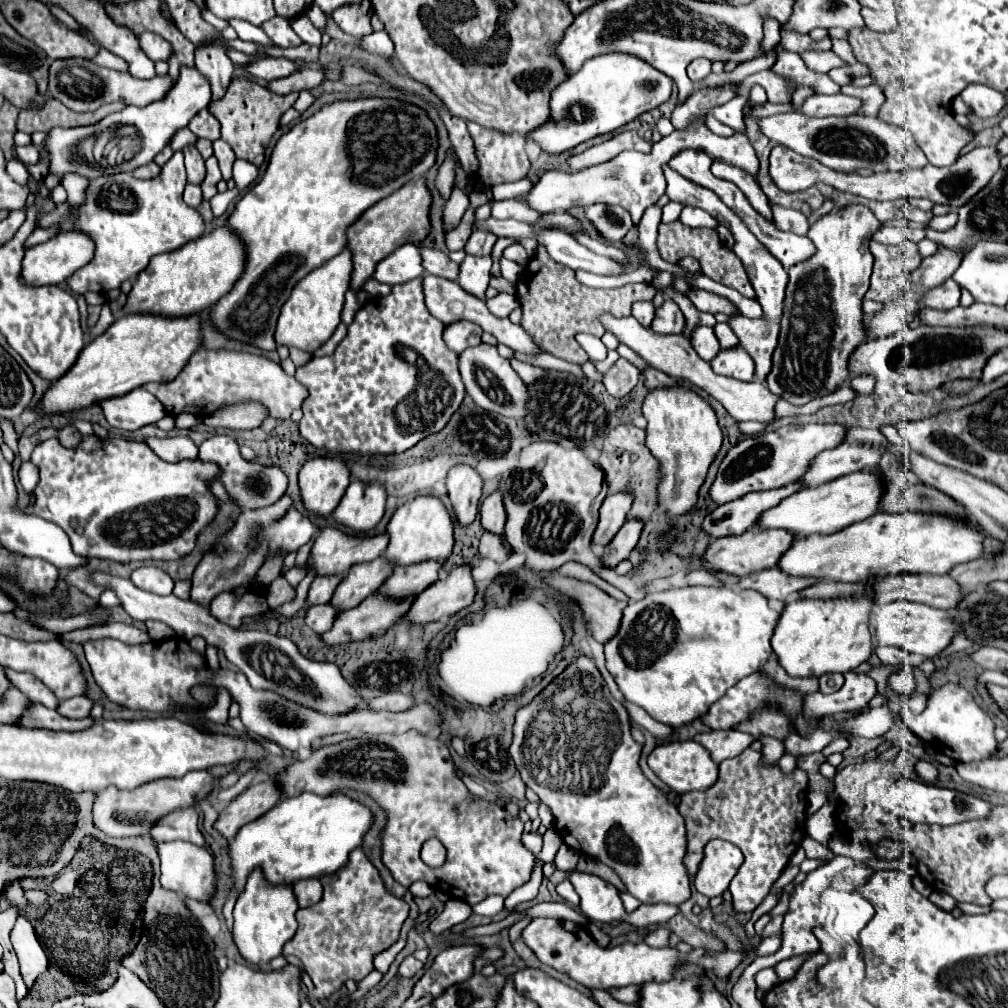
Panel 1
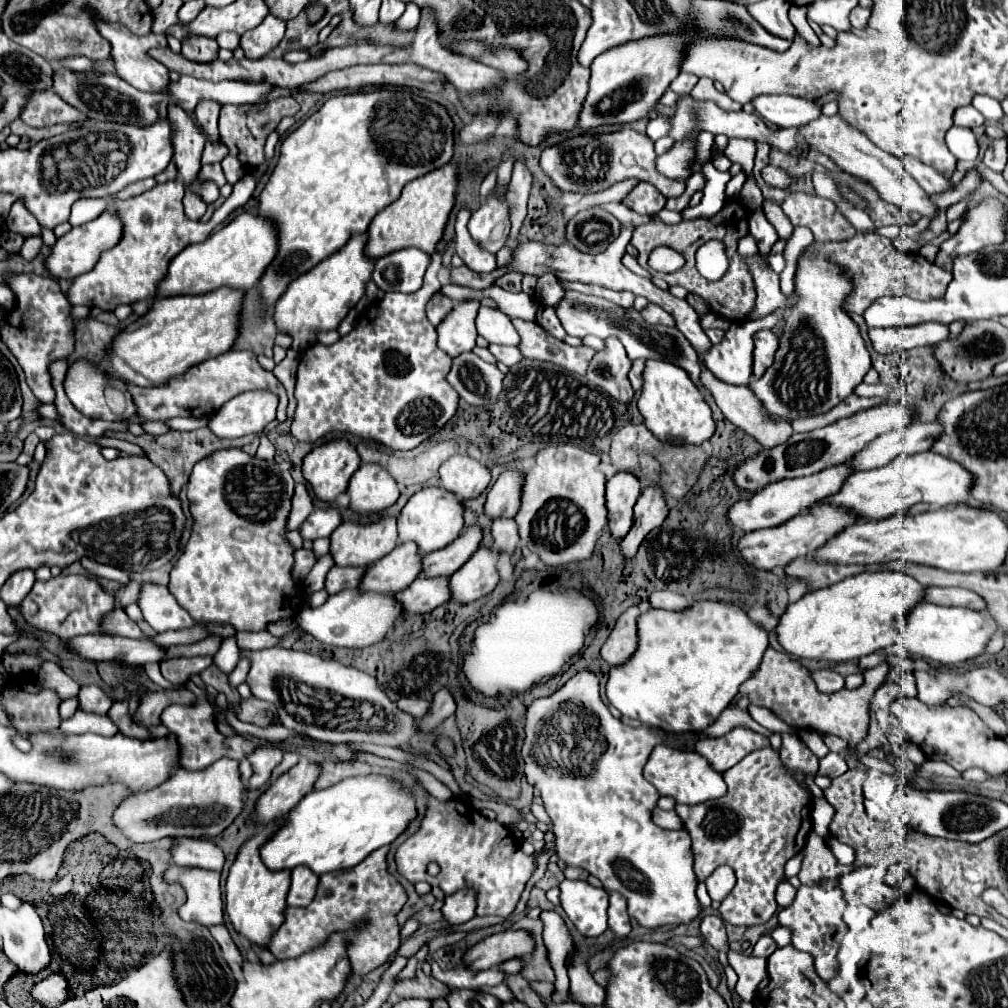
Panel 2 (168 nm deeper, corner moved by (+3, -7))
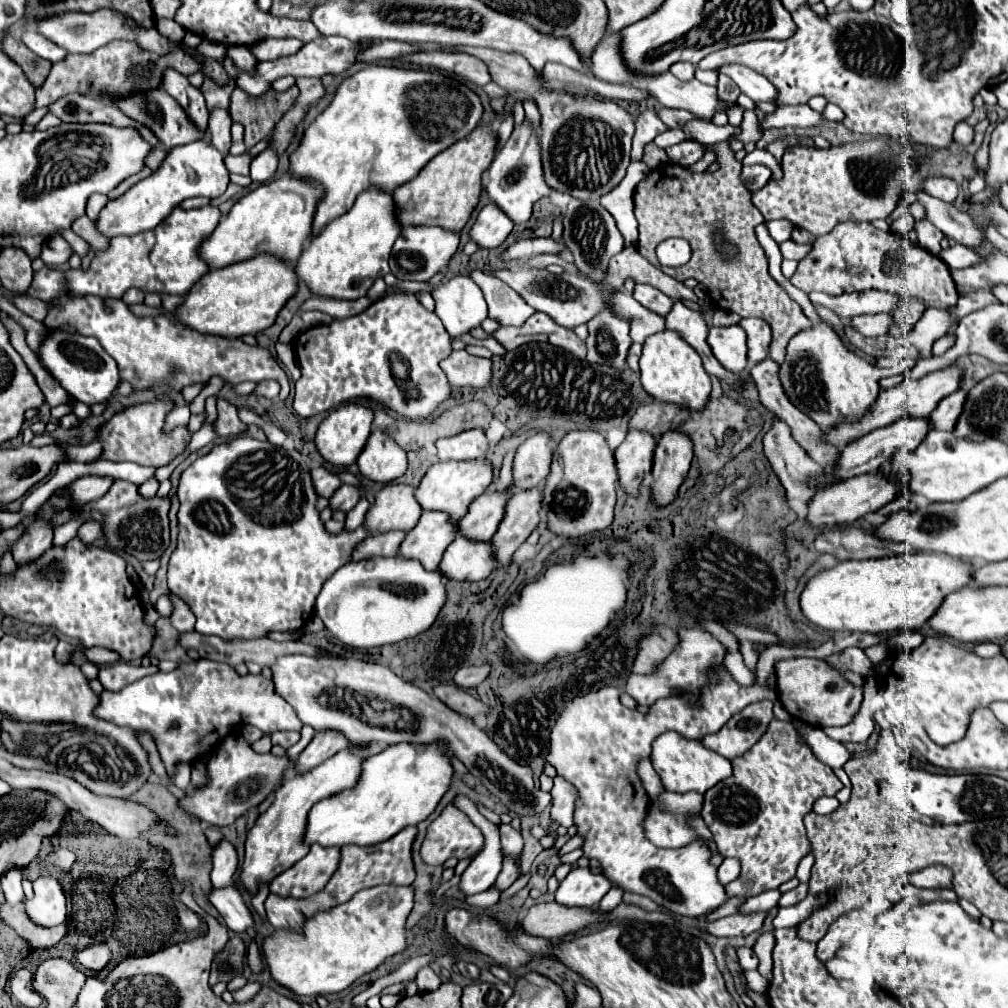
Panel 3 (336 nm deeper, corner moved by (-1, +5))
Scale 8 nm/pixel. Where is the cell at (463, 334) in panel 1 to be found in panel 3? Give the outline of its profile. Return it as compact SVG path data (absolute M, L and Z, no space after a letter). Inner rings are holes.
M453 277L447 283L441 283L433 291L433 299L435 299L435 315L443 321L447 333L455 339L469 333L473 327L479 327L487 317L487 303L483 299L483 291L469 277Z

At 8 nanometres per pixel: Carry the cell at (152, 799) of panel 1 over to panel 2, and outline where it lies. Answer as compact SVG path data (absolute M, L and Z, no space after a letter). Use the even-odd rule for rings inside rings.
M223 757L201 771L177 769L173 777L159 787L127 797L117 807L113 821L125 837L133 839L133 843L149 843L163 837L215 837L223 833L243 811L245 789L247 787L239 773L239 761Z

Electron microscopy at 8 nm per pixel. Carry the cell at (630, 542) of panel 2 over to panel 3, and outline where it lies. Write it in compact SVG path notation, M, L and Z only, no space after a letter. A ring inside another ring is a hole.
M669 431L659 439L655 447L651 483L651 503L655 507L665 507L665 503L675 499L683 477L691 467L691 459L693 443L687 435Z

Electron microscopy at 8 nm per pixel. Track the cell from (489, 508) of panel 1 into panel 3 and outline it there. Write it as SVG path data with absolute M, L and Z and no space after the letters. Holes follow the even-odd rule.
M535 433L515 453L513 459L513 487L515 491L527 491L541 487L549 475L553 449L547 433Z

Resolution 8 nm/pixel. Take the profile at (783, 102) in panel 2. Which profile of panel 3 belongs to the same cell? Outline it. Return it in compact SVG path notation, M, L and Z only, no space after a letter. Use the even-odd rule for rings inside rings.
M727 65L719 73L729 75L737 83L737 87L747 97L751 97L755 103L763 103L763 101L775 103L775 99L777 99L777 89L769 83L769 79L765 79L759 73L753 73L749 67L743 67L743 65Z

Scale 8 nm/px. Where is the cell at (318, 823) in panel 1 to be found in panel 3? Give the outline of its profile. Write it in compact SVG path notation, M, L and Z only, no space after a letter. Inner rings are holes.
M389 745L383 753L365 759L361 779L357 779L351 789L339 791L337 795L313 805L307 817L303 843L319 843L323 847L365 847L387 841L407 825L425 821L435 811L451 783L451 775L453 767L449 763L449 755L437 745Z

